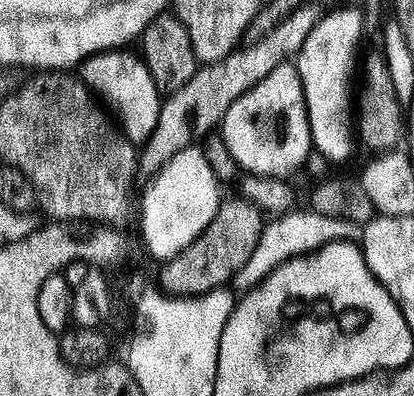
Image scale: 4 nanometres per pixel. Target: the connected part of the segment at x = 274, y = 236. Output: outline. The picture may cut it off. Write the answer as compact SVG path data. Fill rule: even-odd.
M293 211L287 213L286 216L279 216L265 226L252 257L234 277L233 288L238 291L249 291L260 284L273 269L281 267L284 262L290 261L293 257L312 253L316 249L322 249L333 241L349 238L350 230L352 230L352 225L349 221L328 218L313 211L306 211L306 213Z

